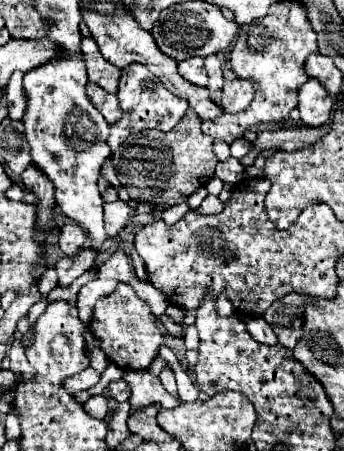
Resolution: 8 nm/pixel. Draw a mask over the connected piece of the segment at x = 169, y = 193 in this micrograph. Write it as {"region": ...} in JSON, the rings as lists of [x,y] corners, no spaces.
{"region":[[[190,107],[176,129],[168,133],[156,129],[134,133],[116,153],[112,153],[116,175],[122,187],[128,189],[130,199],[164,207],[174,203],[178,197],[188,197],[214,177],[218,159],[212,151],[212,139],[200,131],[200,125],[202,119]]]}

